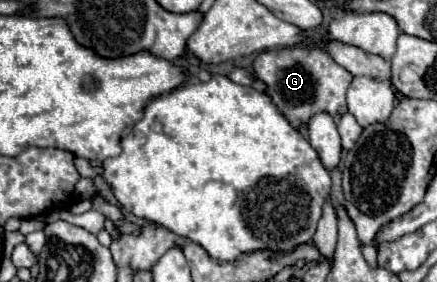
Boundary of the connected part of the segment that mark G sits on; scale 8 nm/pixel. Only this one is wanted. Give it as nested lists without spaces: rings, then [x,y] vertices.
[[[301,43],[285,49],[263,51],[253,61],[253,69],[255,75],[267,85],[267,97],[295,129],[307,125],[317,113],[329,113],[331,117],[347,113],[345,93],[353,81],[353,75],[347,69],[341,69],[341,65],[337,65],[329,53],[321,49],[321,45],[309,47]]]

